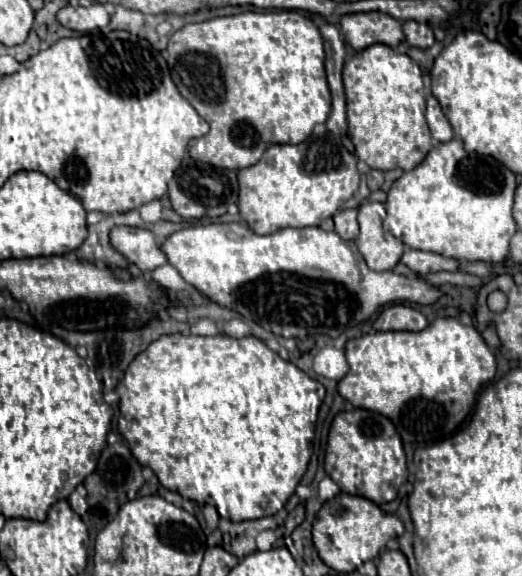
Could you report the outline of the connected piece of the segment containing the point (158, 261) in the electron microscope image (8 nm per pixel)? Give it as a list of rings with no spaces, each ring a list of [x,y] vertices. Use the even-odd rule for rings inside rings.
[[[118,226],[110,234],[110,242],[120,254],[126,256],[128,262],[136,264],[142,272],[152,272],[154,268],[164,266],[168,262],[154,234],[146,228]]]

